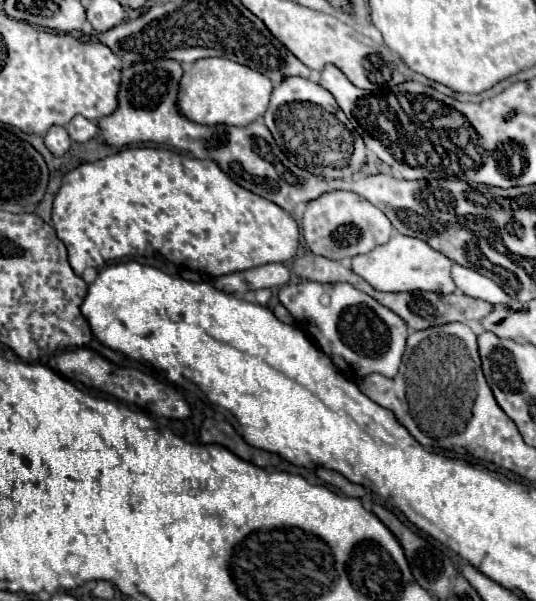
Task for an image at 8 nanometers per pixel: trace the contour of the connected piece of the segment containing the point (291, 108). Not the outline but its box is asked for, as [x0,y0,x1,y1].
[264,78,366,180]

